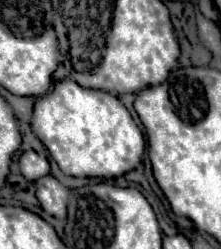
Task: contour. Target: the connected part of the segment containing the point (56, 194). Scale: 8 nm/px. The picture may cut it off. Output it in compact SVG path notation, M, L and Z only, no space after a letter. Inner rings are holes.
M46 175L36 181L36 197L46 213L54 215L56 219L66 219L70 189L66 189L52 175Z

